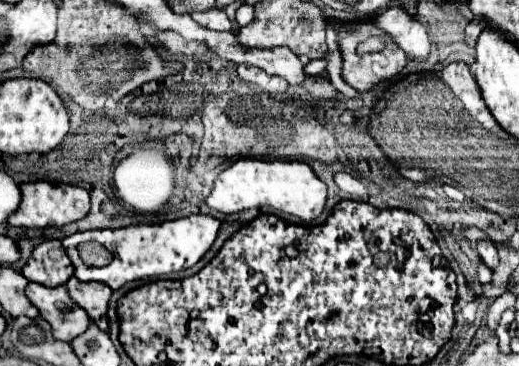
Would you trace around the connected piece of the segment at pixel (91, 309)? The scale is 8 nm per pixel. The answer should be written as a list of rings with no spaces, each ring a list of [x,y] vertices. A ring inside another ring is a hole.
[[[72,277],[68,283],[66,283],[66,289],[72,297],[72,301],[82,307],[88,317],[102,329],[102,331],[108,331],[108,317],[106,317],[106,311],[108,311],[108,301],[110,301],[110,295],[112,295],[112,289],[106,287],[104,283],[96,283],[96,281],[90,281],[90,283],[84,283],[84,281],[78,281],[76,277]]]

